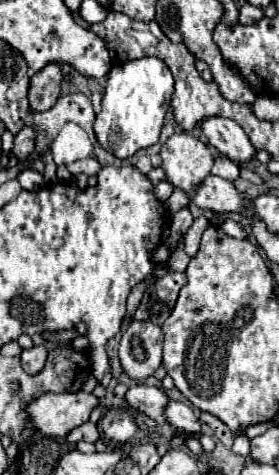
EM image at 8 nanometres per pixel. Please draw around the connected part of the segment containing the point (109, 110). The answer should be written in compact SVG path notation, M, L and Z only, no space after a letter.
M140 57L116 65L108 73L102 111L96 115L94 133L98 143L120 159L134 155L138 149L150 147L158 141L164 115L170 107L170 97L174 93L174 77L168 65L158 57Z

